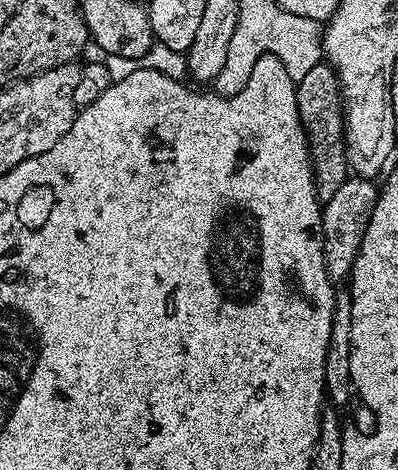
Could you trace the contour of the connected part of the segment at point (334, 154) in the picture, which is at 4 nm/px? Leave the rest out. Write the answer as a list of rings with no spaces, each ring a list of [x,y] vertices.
[[[324,60],[315,64],[315,68],[310,69],[295,85],[299,120],[309,145],[313,183],[317,189],[317,199],[324,204],[335,196],[335,192],[339,192],[351,174],[345,155],[345,108],[341,101],[341,85],[332,66]]]

